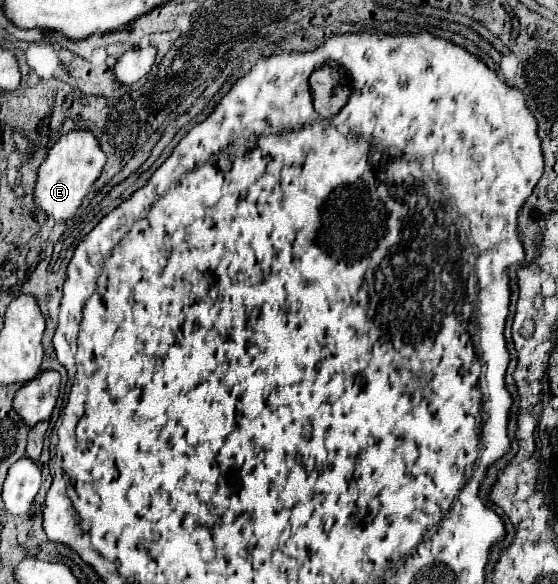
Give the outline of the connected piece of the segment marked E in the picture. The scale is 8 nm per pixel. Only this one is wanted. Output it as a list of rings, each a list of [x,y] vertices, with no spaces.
[[[75,130],[63,134],[47,152],[45,160],[37,170],[37,182],[33,190],[33,202],[53,216],[57,222],[69,220],[83,202],[83,196],[89,192],[93,182],[99,178],[105,166],[105,154],[97,138],[89,130]]]

